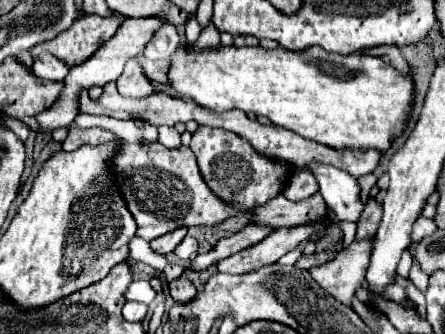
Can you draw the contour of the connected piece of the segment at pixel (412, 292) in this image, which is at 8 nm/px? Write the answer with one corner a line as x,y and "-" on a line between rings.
395,276
395,284
399,284
405,290
406,296
413,301
417,306
417,312
422,318
426,318
426,300
425,295
420,292
410,280
405,280
401,276

